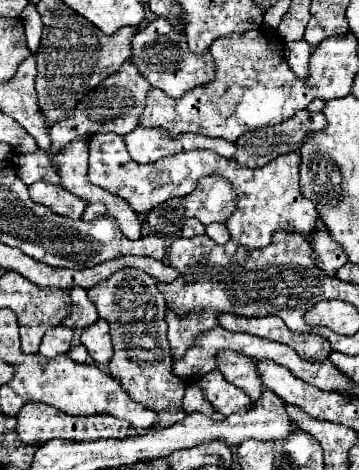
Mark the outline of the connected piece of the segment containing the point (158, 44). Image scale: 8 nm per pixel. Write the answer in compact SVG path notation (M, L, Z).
M156 19L146 29L138 31L138 35L134 35L132 47L134 47L134 55L130 61L138 67L138 71L142 71L146 81L152 87L162 89L166 95L170 95L174 99L178 99L186 91L190 91L198 85L210 83L214 79L216 71L214 71L214 59L212 59L210 51L192 53L188 49L184 23L180 29L174 29L168 19Z

